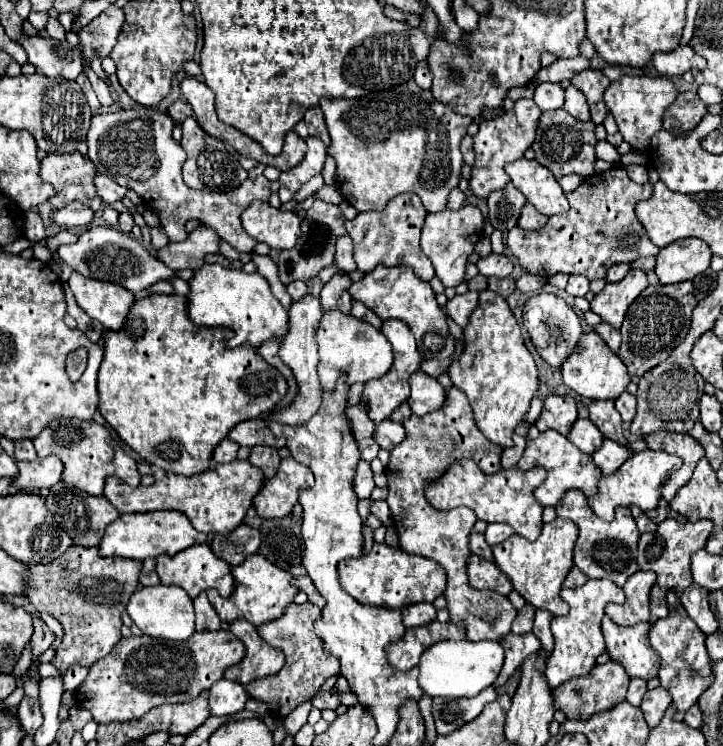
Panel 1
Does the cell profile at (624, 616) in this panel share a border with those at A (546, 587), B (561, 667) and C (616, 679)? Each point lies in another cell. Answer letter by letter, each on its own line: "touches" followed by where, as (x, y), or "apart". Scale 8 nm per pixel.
A: apart
B: touches (616, 602)
C: apart

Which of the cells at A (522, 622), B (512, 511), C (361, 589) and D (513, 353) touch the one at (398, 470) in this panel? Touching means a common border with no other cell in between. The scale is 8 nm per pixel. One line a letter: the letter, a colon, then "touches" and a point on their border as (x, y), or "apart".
A: touches (512, 621)
B: touches (442, 474)
C: touches (430, 559)
D: touches (475, 419)

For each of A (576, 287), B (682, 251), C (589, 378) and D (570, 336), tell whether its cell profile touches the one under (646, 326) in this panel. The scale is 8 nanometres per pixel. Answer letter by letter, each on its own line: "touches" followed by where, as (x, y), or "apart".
A: apart
B: touches (675, 283)
C: touches (624, 364)
D: apart

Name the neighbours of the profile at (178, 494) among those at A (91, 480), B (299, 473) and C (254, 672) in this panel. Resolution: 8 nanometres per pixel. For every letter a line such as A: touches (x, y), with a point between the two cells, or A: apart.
A: touches (121, 480)
B: touches (258, 492)
C: apart

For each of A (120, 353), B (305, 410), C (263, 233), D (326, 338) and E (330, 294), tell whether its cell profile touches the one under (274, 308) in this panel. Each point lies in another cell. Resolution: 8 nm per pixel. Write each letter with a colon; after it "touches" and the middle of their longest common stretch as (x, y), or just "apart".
A: touches (218, 325)
B: touches (289, 326)
C: apart
D: apart
E: apart

